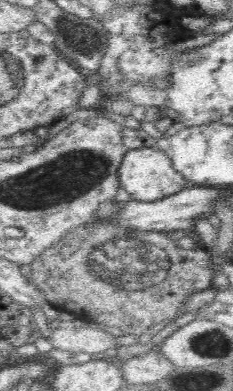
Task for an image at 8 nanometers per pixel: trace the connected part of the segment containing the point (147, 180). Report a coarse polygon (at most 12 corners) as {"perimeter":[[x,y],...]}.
{"perimeter":[[152,147],[130,149],[118,168],[132,199],[154,202],[191,185]]}

